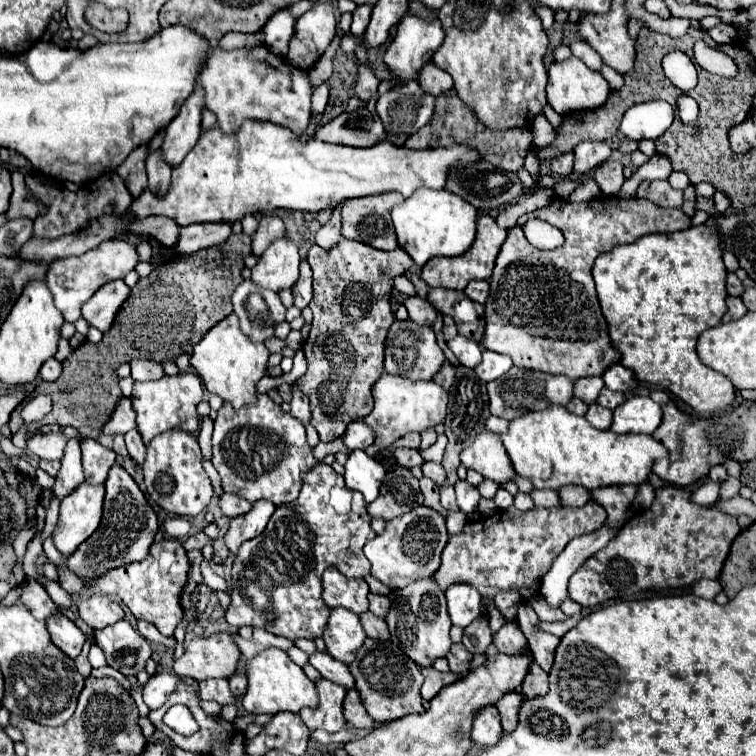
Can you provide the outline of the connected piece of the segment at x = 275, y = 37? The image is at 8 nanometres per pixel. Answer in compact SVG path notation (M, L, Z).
M278 11L264 25L264 33L266 33L264 45L272 49L278 57L288 55L288 41L294 35L294 23L296 19L288 11Z

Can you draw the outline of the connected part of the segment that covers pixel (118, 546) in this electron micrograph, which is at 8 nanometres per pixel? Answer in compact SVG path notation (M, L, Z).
M114 465L110 469L104 487L106 487L106 497L104 497L104 515L100 527L66 561L66 567L74 575L78 575L84 581L84 585L90 585L94 577L102 577L102 573L108 573L110 569L146 559L148 549L158 531L158 519L154 509L150 507L144 493L134 483L134 479L120 465Z

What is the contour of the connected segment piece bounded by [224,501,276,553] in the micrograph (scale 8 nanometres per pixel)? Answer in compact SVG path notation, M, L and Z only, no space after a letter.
M258 501L248 513L230 519L230 527L228 527L226 535L224 535L224 545L232 553L236 553L238 547L244 541L248 541L248 539L252 539L252 537L256 537L256 535L260 535L264 531L264 527L266 527L270 515L274 513L274 509L276 509L274 503Z

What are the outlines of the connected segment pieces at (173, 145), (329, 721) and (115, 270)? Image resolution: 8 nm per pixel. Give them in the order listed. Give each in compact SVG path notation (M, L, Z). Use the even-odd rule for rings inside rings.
M196 85L194 93L180 107L180 113L166 127L164 143L160 147L164 161L174 169L182 163L188 151L196 145L200 137L200 109L204 103L204 89Z
M320 679L316 683L320 705L316 709L302 709L302 721L310 731L324 729L328 733L336 733L346 725L342 715L342 701L346 697L346 689L330 683L328 679Z
M116 237L116 239L104 241L102 245L98 245L96 249L92 249L80 257L52 261L50 269L46 273L46 285L52 291L54 305L62 311L64 319L74 323L76 319L80 319L82 303L86 303L98 291L98 287L102 287L104 283L108 283L112 279L124 279L126 273L136 267L136 263L138 263L136 247L130 245L122 237Z

